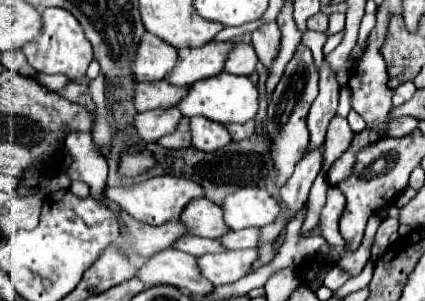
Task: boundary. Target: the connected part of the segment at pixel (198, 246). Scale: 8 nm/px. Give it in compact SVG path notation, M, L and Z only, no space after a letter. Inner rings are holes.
M182 235L172 247L180 249L184 253L190 253L194 257L204 255L204 253L224 251L224 247L218 243L218 239L204 239L204 237L194 237L194 235Z

